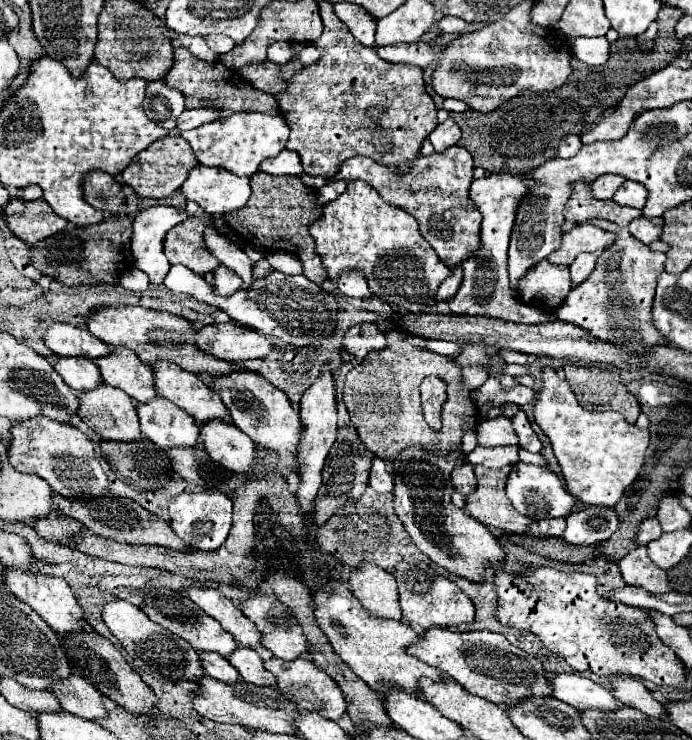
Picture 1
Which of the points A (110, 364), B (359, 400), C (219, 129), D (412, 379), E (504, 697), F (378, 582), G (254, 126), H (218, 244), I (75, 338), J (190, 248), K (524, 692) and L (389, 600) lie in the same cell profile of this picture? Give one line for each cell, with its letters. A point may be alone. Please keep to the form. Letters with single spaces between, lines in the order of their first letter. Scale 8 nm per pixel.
A
B D
C G
E K
F L
H
I
J

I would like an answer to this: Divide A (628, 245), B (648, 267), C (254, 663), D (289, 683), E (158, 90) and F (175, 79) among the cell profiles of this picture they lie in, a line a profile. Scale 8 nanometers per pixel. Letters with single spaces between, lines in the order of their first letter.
A B
C
D
E
F

